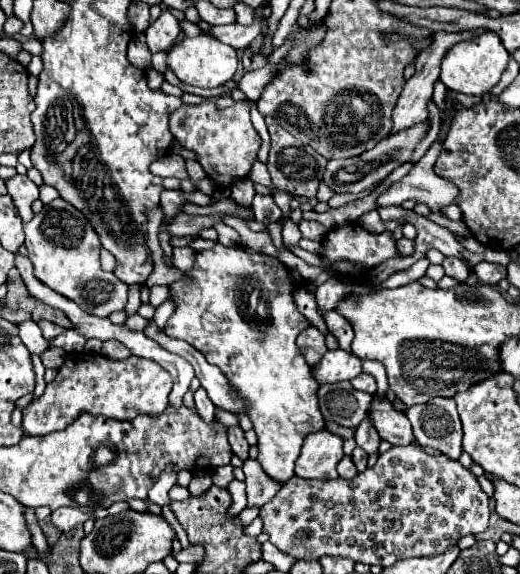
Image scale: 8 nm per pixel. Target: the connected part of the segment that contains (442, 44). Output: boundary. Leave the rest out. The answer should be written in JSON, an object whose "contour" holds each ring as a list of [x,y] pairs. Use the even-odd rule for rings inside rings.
{"contour":[[[478,29],[478,31],[466,31],[466,33],[434,33],[434,41],[430,47],[426,47],[418,57],[416,57],[416,73],[412,79],[406,81],[400,97],[398,97],[398,103],[392,111],[392,131],[390,135],[394,133],[400,133],[402,129],[410,129],[410,125],[418,125],[422,121],[428,119],[428,103],[432,99],[432,89],[434,89],[434,83],[440,75],[440,61],[444,57],[444,53],[458,41],[466,41],[468,37],[474,37],[478,33],[484,33],[484,29]]]}

